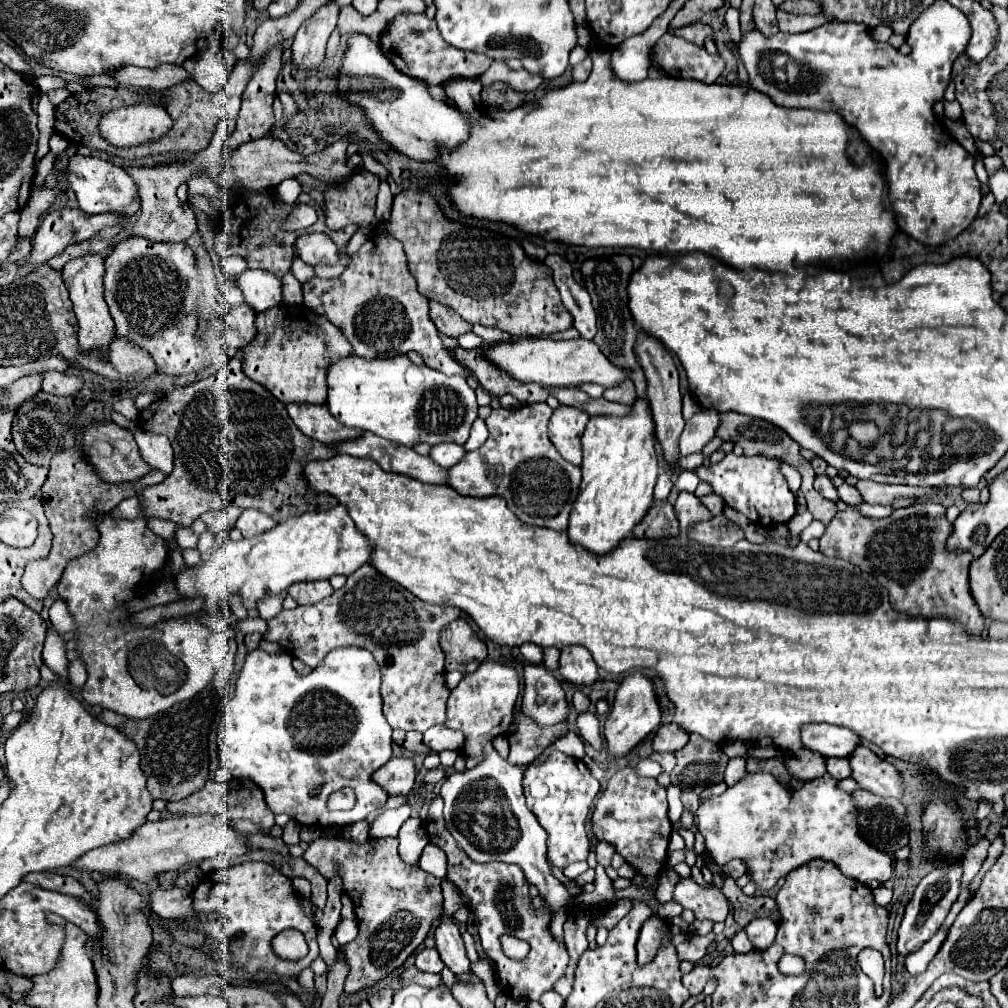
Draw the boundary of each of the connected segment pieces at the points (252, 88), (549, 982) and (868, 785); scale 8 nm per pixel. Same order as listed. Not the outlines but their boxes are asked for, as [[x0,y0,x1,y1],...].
[[226,46,280,156],[426,798,570,1000],[848,746,902,798]]

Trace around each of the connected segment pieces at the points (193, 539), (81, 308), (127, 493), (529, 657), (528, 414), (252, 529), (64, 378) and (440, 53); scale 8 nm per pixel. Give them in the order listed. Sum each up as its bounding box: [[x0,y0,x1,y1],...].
[[176,528,198,548],[62,254,114,350],[22,446,136,598],[520,642,542,664],[446,402,580,530],[235,510,276,538],[42,372,84,396],[380,14,492,84]]

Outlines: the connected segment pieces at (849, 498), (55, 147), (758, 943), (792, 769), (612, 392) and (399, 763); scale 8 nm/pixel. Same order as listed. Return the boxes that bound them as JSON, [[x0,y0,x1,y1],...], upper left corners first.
[[836,482,864,506],[50,132,70,156],[746,918,776,952],[784,748,826,782],[604,380,636,406],[372,758,416,796]]

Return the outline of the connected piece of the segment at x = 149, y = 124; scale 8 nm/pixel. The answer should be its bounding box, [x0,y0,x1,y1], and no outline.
[100,106,172,146]

